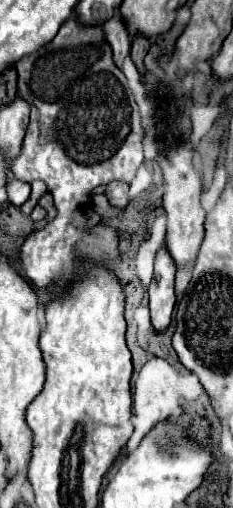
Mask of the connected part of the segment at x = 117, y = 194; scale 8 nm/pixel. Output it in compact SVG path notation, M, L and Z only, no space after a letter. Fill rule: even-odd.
M110 182L108 186L106 186L106 196L108 196L108 200L110 200L110 204L112 206L118 206L118 208L126 208L126 204L130 202L130 198L128 198L128 184L124 184L124 182Z

